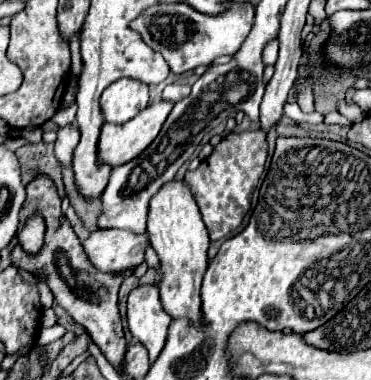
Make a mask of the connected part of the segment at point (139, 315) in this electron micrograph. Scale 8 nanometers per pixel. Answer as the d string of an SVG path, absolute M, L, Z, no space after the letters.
M137 286L129 294L127 322L133 338L147 348L151 362L155 362L165 346L171 322L171 316L167 316L159 302L157 286Z

